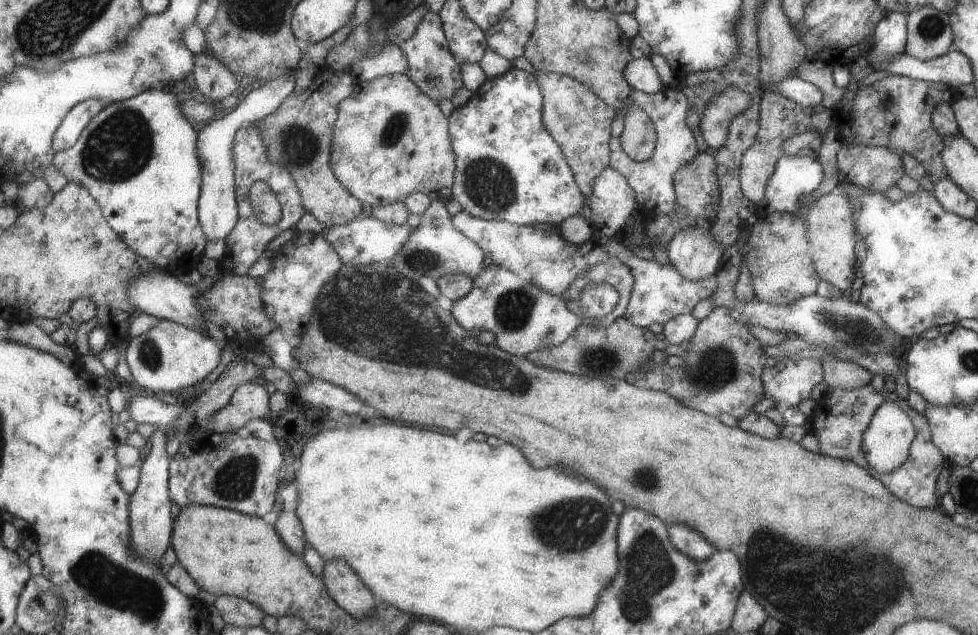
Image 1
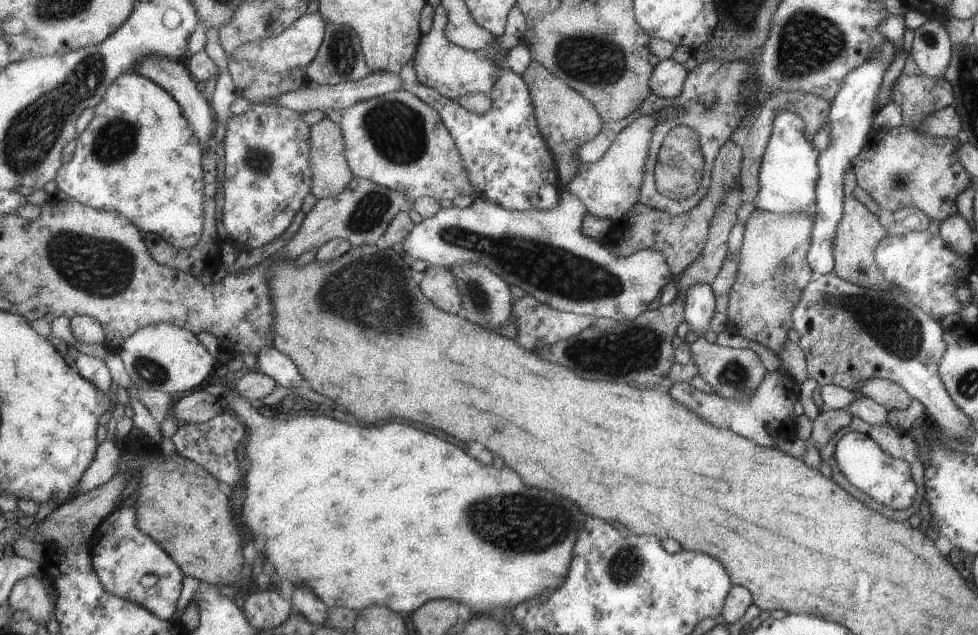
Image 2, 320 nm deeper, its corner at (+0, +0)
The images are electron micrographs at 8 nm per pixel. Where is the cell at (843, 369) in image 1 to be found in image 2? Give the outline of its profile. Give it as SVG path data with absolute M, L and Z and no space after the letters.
M871 379L861 384L861 387L853 391L883 405L887 411L903 410L909 406L913 399L900 384L887 379Z

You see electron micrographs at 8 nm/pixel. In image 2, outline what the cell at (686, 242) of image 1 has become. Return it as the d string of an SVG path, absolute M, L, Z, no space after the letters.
M694 284L684 297L684 321L689 330L703 333L710 330L709 318L714 312L714 291L710 285Z

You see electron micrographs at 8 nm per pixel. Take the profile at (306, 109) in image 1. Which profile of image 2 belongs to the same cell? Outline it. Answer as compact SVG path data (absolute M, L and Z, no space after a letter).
M325 117L311 125L311 156L314 168L312 194L317 200L341 194L355 178L346 153L342 128Z

